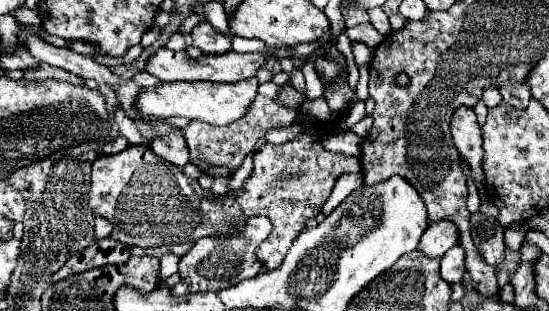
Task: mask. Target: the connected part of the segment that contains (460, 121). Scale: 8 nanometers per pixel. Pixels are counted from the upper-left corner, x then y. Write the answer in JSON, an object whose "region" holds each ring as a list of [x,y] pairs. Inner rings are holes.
{"region":[[[458,106],[458,110],[454,110],[450,120],[450,132],[458,152],[472,168],[474,182],[480,186],[484,180],[484,172],[482,172],[484,152],[482,152],[482,130],[476,122],[476,112],[468,106]]]}

